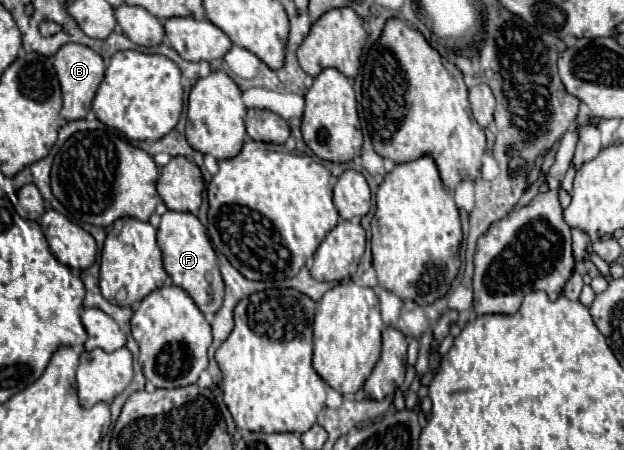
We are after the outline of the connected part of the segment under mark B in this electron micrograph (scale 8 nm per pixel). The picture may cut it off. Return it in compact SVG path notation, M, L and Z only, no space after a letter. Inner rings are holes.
M65 44L55 54L53 66L55 66L57 78L59 78L59 84L61 84L63 98L61 116L65 120L81 120L81 118L85 118L87 112L91 110L91 102L93 102L95 90L99 88L99 84L103 80L103 72L105 72L103 58L95 50L91 50L89 46Z

